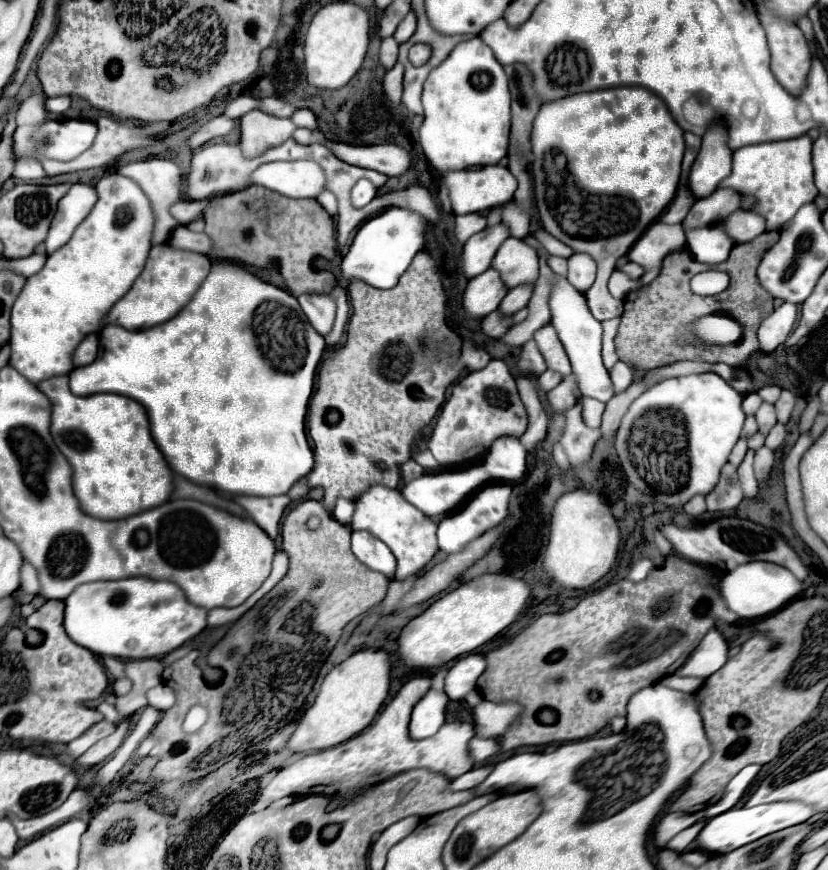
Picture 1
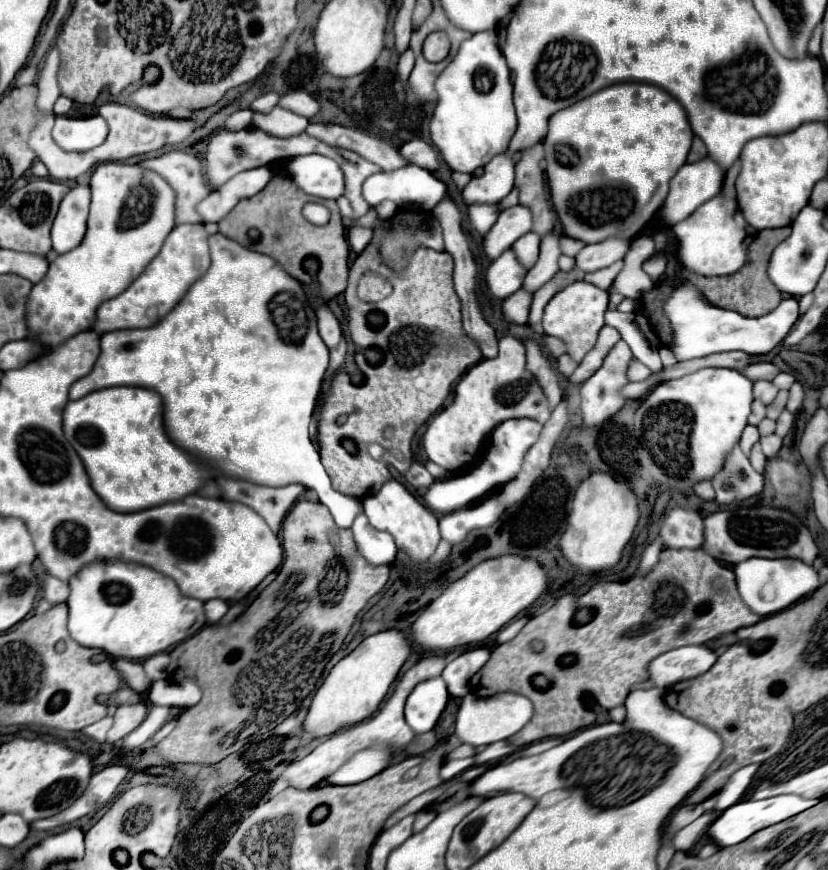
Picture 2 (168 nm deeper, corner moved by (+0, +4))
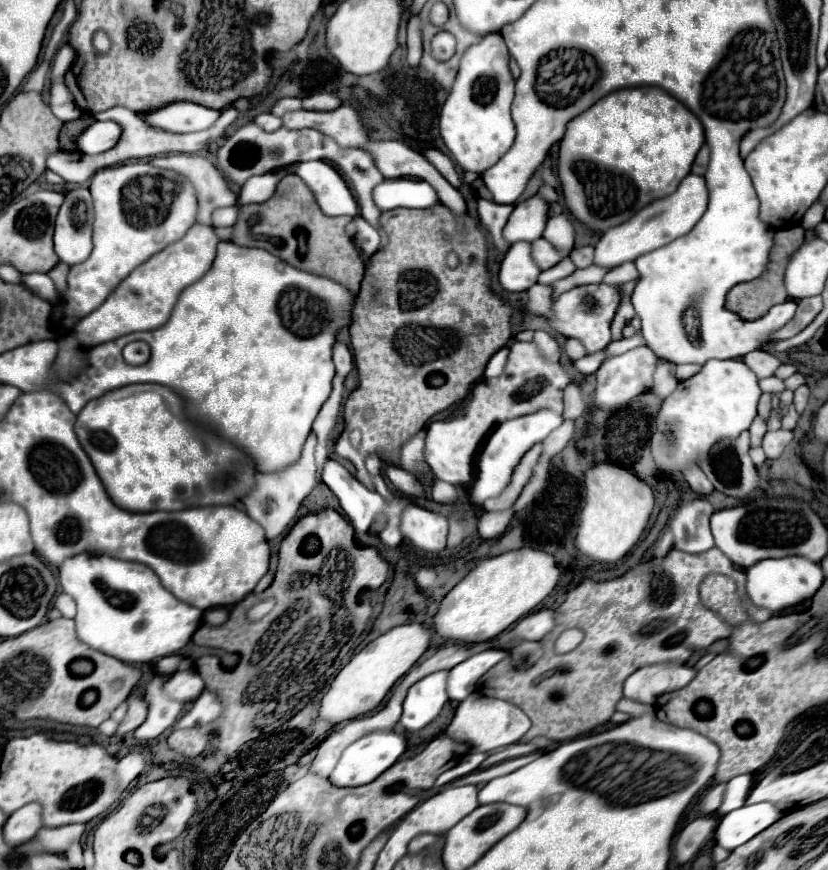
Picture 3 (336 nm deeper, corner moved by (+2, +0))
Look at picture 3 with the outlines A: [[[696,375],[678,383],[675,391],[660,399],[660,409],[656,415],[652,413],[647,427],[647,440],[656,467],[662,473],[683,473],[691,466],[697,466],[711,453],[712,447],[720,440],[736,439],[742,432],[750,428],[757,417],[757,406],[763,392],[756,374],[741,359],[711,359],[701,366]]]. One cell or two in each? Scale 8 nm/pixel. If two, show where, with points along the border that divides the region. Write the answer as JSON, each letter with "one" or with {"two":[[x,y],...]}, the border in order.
{"A":"one"}

